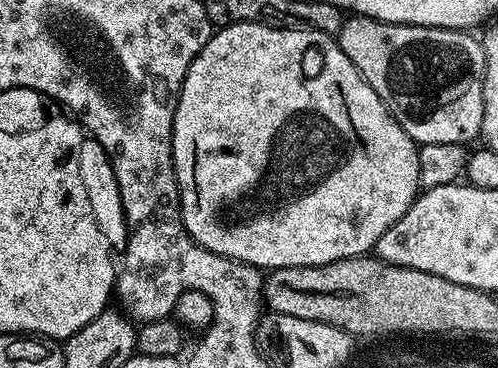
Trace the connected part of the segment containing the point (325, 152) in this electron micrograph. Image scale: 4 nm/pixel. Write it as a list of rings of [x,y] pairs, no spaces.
[[[226,24],[218,27],[207,42],[207,46],[203,46],[203,50],[199,50],[199,54],[193,59],[187,70],[181,91],[176,93],[175,96],[175,107],[173,109],[173,169],[177,175],[177,189],[181,191],[181,221],[185,224],[185,229],[188,230],[192,240],[215,254],[226,256],[232,260],[242,260],[244,264],[251,264],[258,270],[302,268],[303,266],[315,266],[316,264],[330,264],[336,260],[346,260],[352,256],[364,256],[372,253],[379,242],[379,238],[382,238],[387,230],[395,226],[408,213],[421,188],[419,145],[409,137],[407,130],[403,130],[401,123],[389,113],[387,106],[379,98],[379,94],[375,94],[375,90],[371,90],[369,83],[362,78],[359,70],[351,62],[351,58],[347,58],[347,54],[343,54],[343,50],[337,44],[336,39],[314,28],[272,28],[270,24]]]

